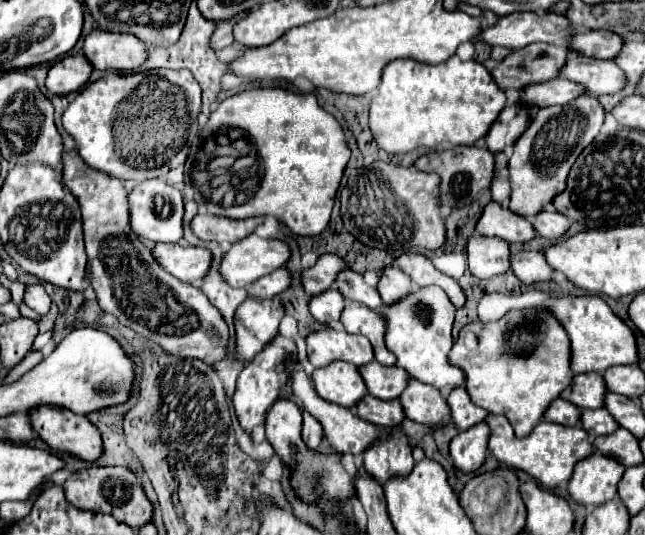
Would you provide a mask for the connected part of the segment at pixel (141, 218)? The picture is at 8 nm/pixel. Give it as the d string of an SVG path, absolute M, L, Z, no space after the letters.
M146 180L128 194L128 202L130 202L130 226L140 238L146 238L150 242L162 242L162 244L182 242L184 200L182 200L180 190L168 186L162 180Z

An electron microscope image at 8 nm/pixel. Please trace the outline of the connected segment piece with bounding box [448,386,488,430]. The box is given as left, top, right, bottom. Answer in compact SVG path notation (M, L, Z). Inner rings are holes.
M460 386L460 388L456 388L456 390L450 392L448 404L452 406L452 422L460 430L468 430L468 428L472 428L474 424L482 422L488 416L488 410L476 406L470 400L470 396L468 396L468 392L466 392L464 386Z

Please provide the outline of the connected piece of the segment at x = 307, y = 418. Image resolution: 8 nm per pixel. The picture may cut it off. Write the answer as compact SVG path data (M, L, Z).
M302 410L302 416L304 416L304 422L302 422L302 438L304 438L304 442L306 442L308 448L318 448L322 436L324 436L322 424L312 414L308 414L306 410Z

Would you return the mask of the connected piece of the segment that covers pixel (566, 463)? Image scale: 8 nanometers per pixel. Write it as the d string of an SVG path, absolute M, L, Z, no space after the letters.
M490 414L486 418L486 424L492 430L492 436L488 442L492 456L496 456L500 462L508 464L510 468L528 472L532 478L536 478L546 488L556 488L560 482L568 482L572 478L576 462L588 458L594 452L586 430L582 430L578 426L566 428L566 426L552 424L552 422L540 422L532 430L532 434L528 434L526 438L516 438L508 418L504 418L504 416Z

